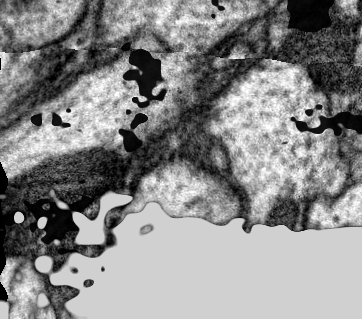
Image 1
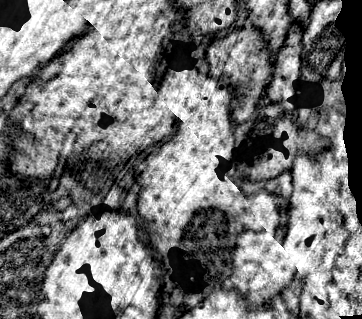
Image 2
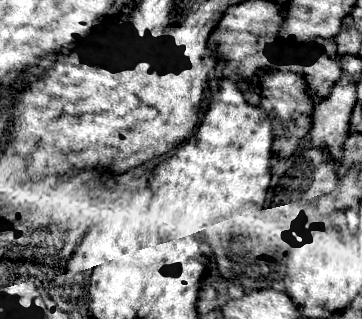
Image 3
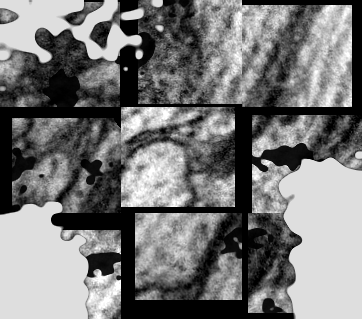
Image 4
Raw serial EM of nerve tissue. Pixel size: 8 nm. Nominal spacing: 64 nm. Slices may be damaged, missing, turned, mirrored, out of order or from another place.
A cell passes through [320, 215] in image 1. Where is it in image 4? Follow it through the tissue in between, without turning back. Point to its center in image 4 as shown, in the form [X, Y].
[150, 188]

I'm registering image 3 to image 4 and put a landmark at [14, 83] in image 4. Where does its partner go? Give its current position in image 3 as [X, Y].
[234, 306]

